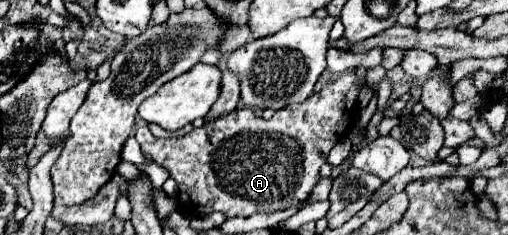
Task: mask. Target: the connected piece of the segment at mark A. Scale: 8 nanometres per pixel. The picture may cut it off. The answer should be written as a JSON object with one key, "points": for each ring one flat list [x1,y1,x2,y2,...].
{"points":[[342,74,340,78,336,78,334,82,326,84,320,92,312,94,312,98,308,102,304,102,302,106,288,106,280,112,276,112,270,120,262,120,258,116,254,116,252,110,242,110,242,112,232,112,224,118,218,118,216,122,212,122,212,130,210,130,210,136,208,136,208,126,202,126,202,128,194,128,190,134,184,134,180,138,156,138,152,136,150,128,148,126,142,126,136,130,136,140,140,142,140,148,144,154,148,154,154,162,158,162,162,168,166,168,170,172,170,178,174,178,178,182,178,202,180,202,180,208,188,214,210,214,210,212,224,212,228,218,234,218,234,216,252,216,252,214,270,214,270,212,276,212,276,210,286,210,290,206,296,206,298,202,306,200,312,192,312,188,318,184,320,180,320,166,326,162,328,158,328,152,332,150,332,146,340,140,340,136,344,136,348,130,350,130,350,122,354,124,356,118,358,118,358,102,356,102,356,96,358,96,358,78,356,74]]}

